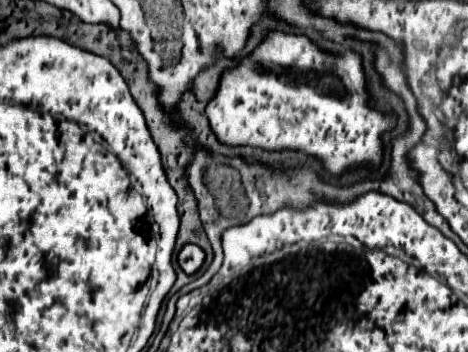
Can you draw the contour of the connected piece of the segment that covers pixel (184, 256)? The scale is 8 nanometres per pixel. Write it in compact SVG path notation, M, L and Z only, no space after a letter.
M188 244L178 254L178 264L186 274L194 274L204 264L204 250L196 244Z

